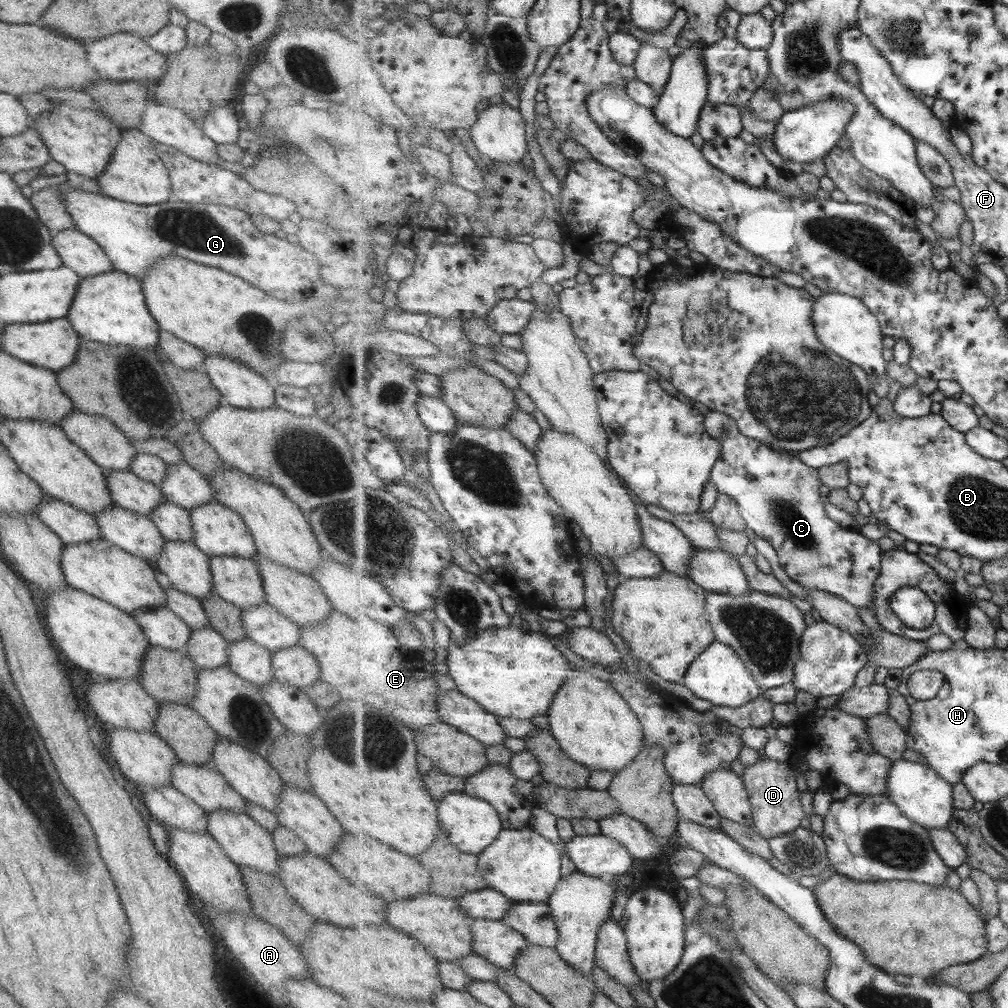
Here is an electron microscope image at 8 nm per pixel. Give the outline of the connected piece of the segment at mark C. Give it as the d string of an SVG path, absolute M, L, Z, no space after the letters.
M709 410L706 414L706 429L723 446L719 465L712 470L711 481L719 488L720 494L728 494L739 503L740 514L748 528L775 549L786 574L805 590L825 590L849 601L853 606L874 610L875 582L883 568L881 546L877 541L862 536L858 530L839 526L825 514L823 496L819 492L822 479L819 469L810 467L799 457L776 452L771 445L747 437L739 430L737 422L725 413Z

